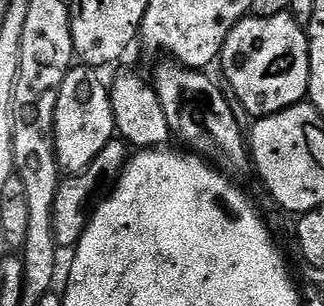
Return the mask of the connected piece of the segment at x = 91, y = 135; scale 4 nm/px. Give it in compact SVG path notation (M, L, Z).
M82 63L76 64L65 75L65 83L61 83L61 91L57 95L55 108L55 154L60 170L64 174L74 175L83 173L101 155L101 147L105 147L116 136L111 94L108 86L98 77L94 68Z

